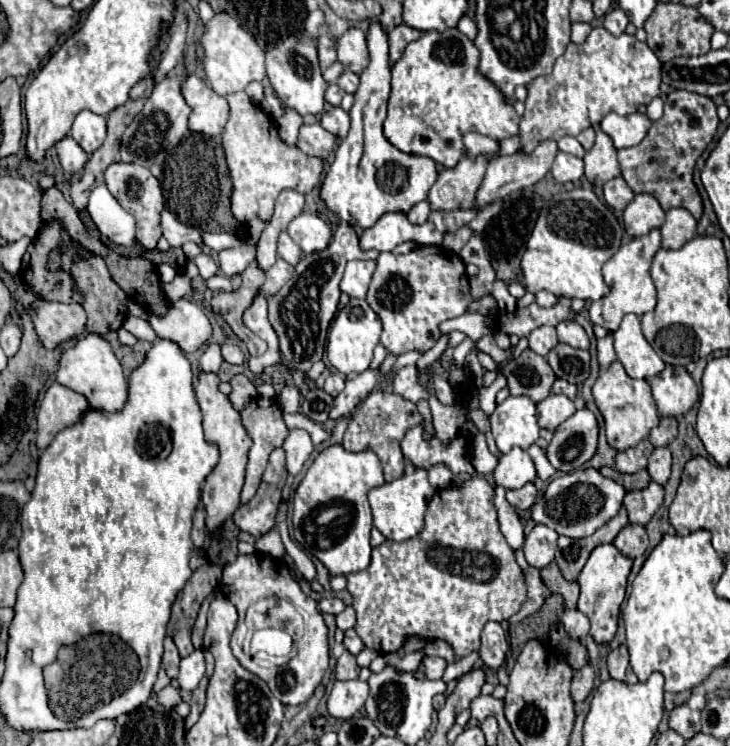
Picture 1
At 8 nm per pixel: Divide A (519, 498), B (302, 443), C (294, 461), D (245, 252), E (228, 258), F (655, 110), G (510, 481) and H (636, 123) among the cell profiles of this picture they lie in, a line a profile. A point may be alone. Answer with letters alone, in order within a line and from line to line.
A
B C
D E
F
G
H

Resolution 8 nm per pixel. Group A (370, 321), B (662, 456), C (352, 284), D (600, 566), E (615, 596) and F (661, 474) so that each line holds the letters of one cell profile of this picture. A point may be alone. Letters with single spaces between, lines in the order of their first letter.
A
B F
C
D E

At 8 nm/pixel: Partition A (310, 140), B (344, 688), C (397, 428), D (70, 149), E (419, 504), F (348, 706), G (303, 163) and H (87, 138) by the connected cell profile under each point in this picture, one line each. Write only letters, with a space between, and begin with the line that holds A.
A
B F
C
D
E
G
H

